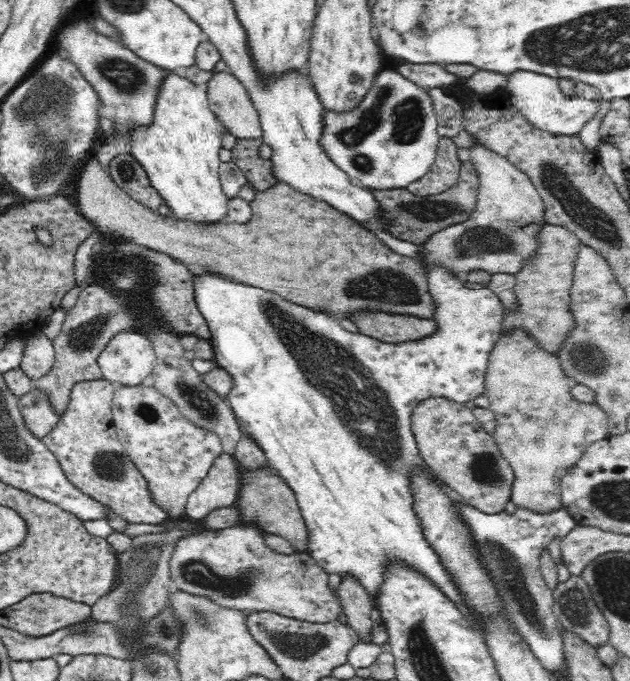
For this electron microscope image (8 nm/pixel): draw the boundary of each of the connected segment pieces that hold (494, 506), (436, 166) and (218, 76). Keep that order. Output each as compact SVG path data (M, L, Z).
M439 396L422 400L412 411L411 429L426 464L459 500L485 513L504 511L511 500L514 471L470 408Z
M440 138L434 164L418 180L407 186L416 196L443 193L459 180L461 161L456 156L456 144L451 138Z
M212 71L206 87L210 108L232 136L250 140L262 138L257 108L243 84L232 73Z

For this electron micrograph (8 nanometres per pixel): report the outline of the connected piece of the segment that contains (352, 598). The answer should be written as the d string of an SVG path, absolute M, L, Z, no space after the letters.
M342 576L338 587L338 597L347 623L364 642L372 636L373 600L366 589L353 576Z

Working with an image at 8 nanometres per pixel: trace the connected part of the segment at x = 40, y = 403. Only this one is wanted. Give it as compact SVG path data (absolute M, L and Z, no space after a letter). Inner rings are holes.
M33 388L18 399L25 427L36 437L43 439L61 419L50 406L46 393Z

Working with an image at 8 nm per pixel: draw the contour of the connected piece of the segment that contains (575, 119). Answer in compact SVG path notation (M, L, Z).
M527 70L511 72L507 76L507 83L504 88L510 96L513 108L517 108L522 116L536 128L552 134L576 136L582 130L582 127L590 122L598 112L599 99L566 96L560 90L558 79L545 74Z

